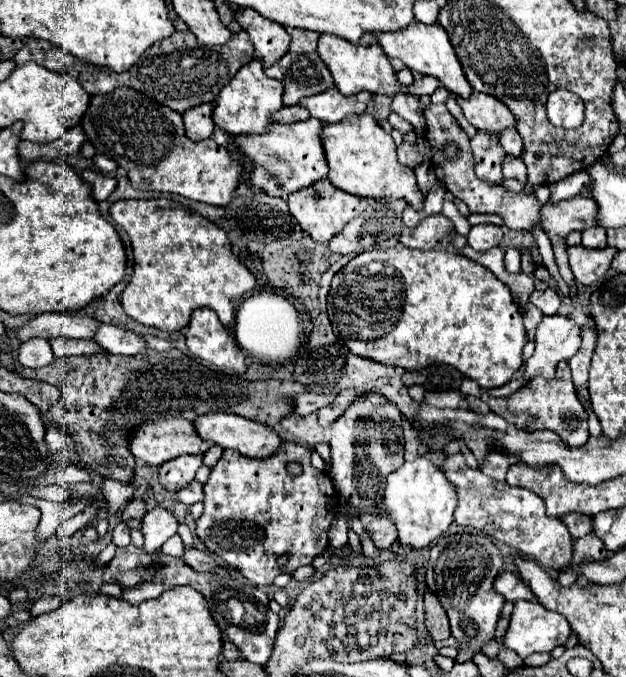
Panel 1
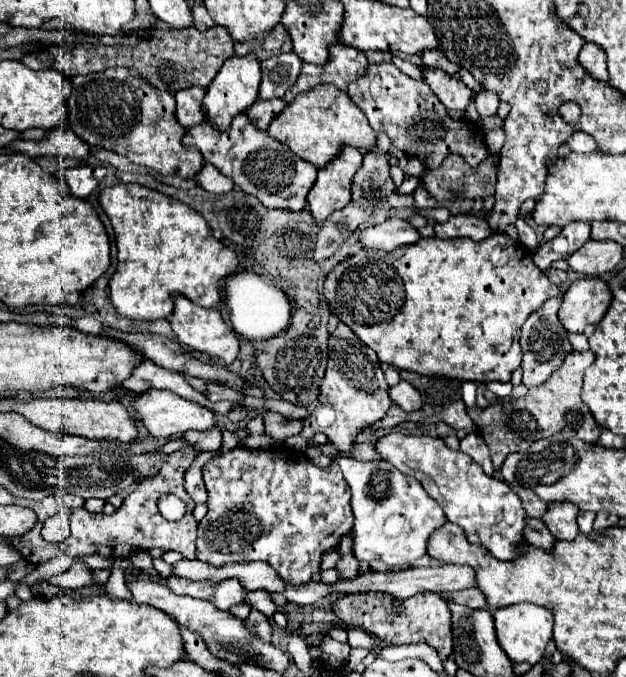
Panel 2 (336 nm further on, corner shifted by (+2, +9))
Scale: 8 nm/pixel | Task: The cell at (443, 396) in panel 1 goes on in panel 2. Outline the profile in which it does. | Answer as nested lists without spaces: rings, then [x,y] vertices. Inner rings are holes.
[[[400,381],[398,385],[390,387],[388,395],[390,395],[392,403],[398,405],[400,409],[404,409],[404,411],[418,411],[418,409],[422,409],[420,393],[408,381]]]

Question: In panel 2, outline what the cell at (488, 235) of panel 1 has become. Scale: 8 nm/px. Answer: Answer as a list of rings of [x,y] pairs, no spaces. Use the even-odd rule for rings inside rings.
[[[452,215],[446,223],[436,223],[434,231],[440,239],[468,237],[474,241],[482,241],[492,233],[488,221],[482,215]]]

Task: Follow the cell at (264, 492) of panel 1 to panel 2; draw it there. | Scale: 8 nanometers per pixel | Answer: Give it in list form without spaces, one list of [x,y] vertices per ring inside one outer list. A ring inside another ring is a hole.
[[[232,449],[210,459],[202,467],[202,475],[208,489],[208,513],[198,523],[196,559],[214,567],[244,561],[266,561],[282,581],[290,585],[304,585],[314,573],[320,571],[322,555],[336,549],[340,539],[352,529],[354,517],[350,511],[350,487],[344,481],[338,463],[320,469],[306,459],[304,453],[292,449]]]

